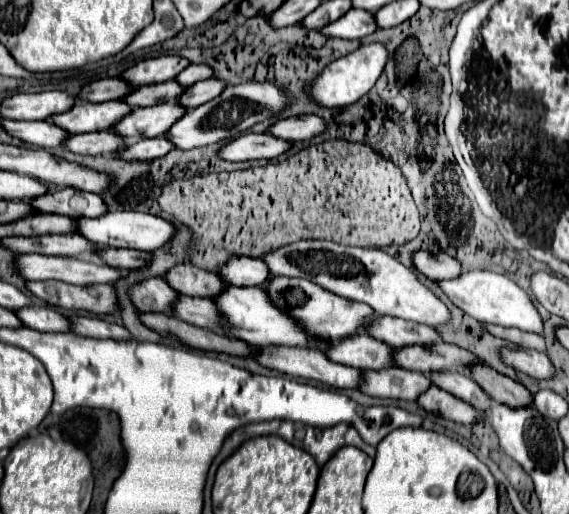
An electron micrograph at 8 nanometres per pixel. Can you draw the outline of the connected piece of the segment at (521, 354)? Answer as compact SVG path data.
M501 347L501 361L515 369L517 373L525 373L533 379L549 379L553 375L553 365L549 363L547 355L541 351L533 351L533 349L509 349L509 347Z

